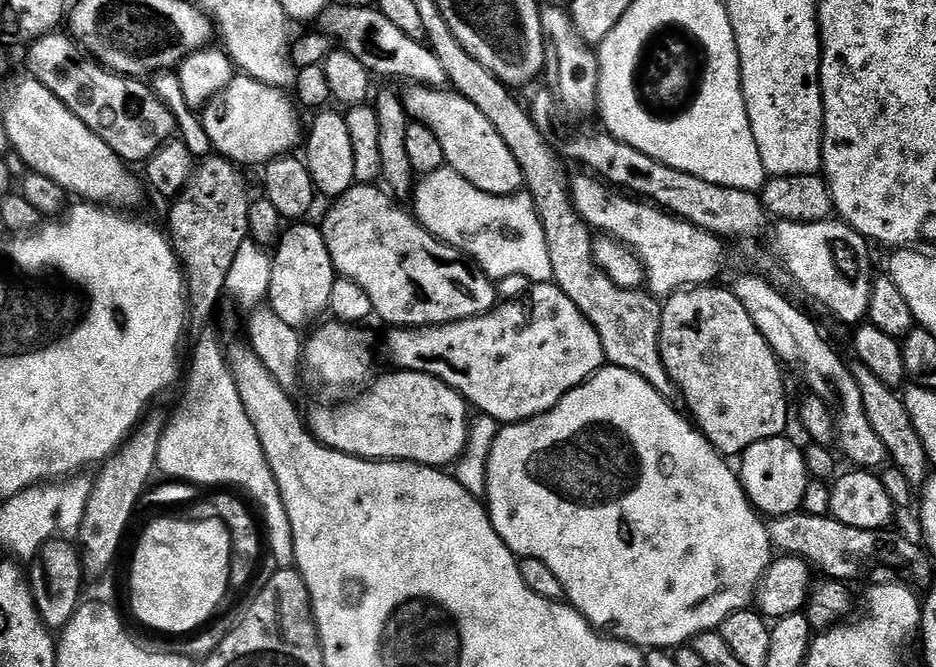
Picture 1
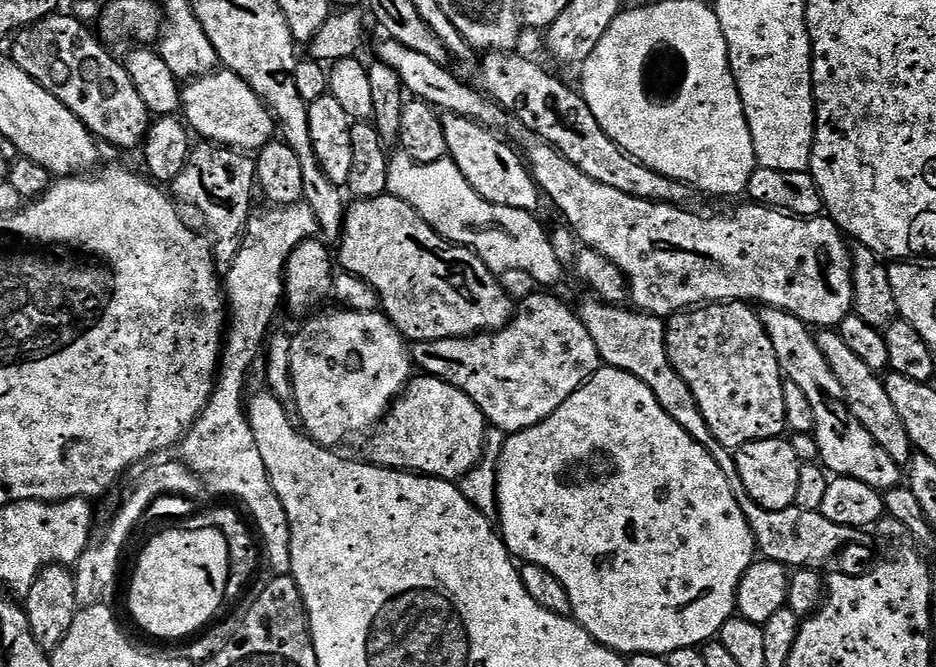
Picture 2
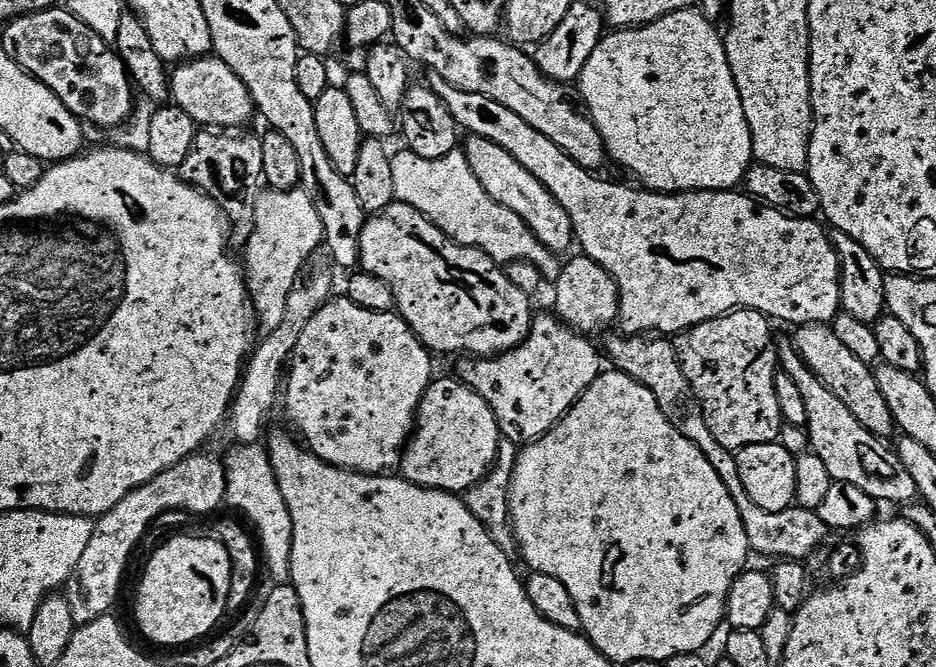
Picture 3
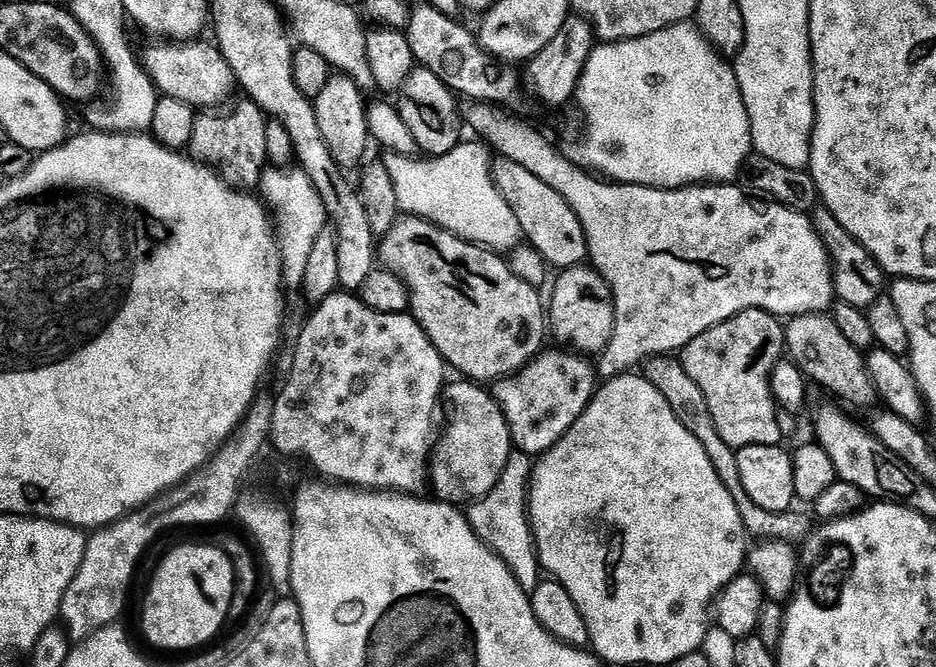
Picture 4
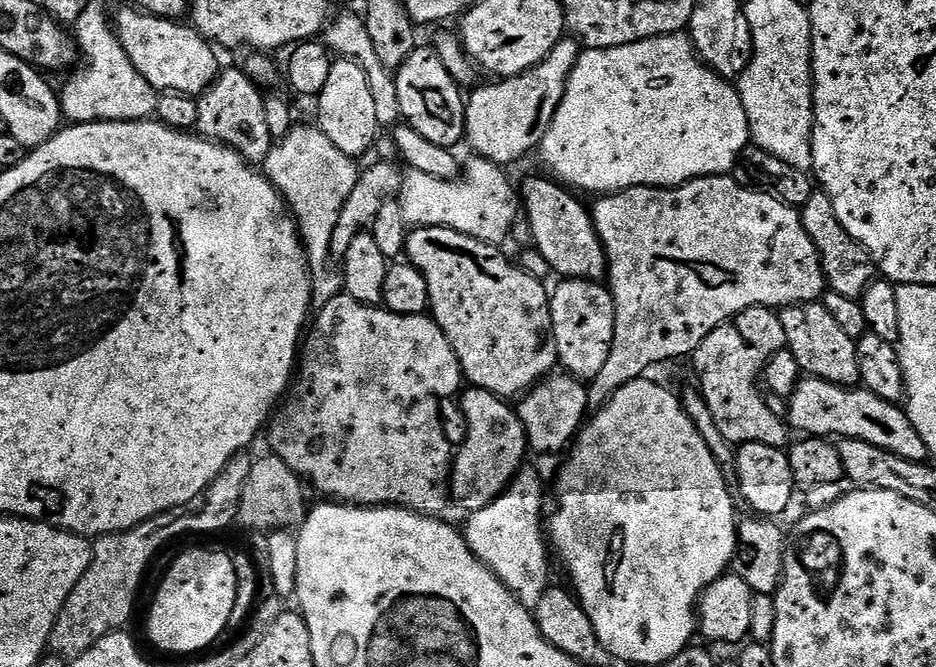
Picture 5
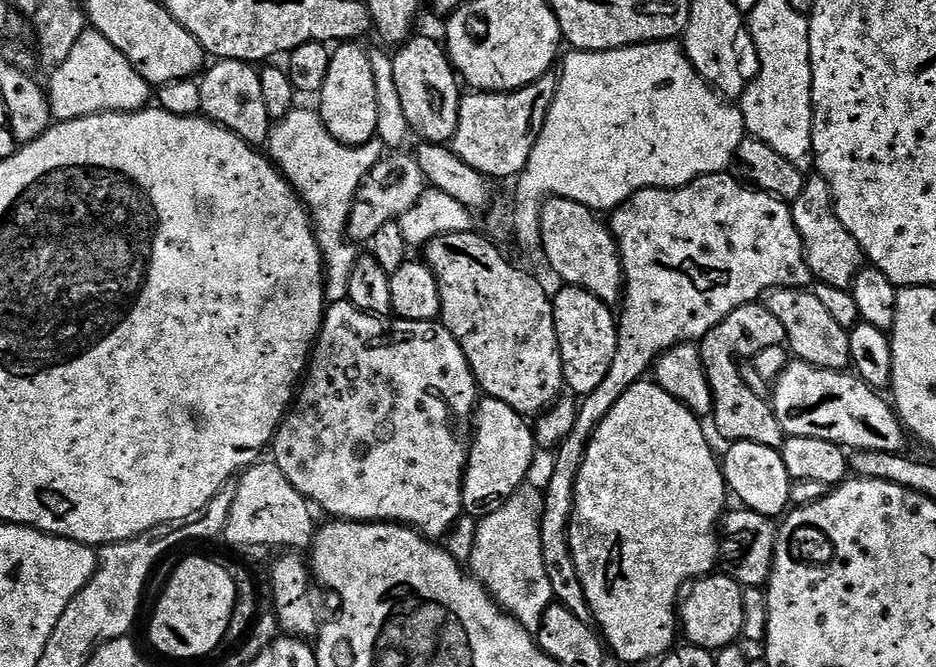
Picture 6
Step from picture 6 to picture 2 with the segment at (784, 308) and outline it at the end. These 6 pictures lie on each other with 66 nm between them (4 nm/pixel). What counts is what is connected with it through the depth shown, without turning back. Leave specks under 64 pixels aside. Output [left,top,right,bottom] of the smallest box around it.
[816,331,914,465]

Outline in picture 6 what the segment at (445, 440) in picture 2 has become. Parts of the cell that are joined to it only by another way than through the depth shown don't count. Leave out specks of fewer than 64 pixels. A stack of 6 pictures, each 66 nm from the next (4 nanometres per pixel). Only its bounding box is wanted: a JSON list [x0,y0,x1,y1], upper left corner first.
[462,396,538,518]

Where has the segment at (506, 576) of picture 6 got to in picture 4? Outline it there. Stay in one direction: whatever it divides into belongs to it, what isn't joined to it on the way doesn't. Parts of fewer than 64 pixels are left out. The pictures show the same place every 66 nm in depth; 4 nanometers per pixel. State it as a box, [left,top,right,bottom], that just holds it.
[466,450,542,594]

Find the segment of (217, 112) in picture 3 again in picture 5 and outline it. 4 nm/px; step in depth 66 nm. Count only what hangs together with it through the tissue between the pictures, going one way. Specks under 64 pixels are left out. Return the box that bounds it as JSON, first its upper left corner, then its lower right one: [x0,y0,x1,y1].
[114,6,222,97]

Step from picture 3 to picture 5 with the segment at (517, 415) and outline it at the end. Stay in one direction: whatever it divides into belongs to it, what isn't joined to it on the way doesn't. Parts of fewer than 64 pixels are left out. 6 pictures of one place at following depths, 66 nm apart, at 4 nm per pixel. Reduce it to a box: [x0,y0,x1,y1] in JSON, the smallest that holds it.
[518,374,590,453]

